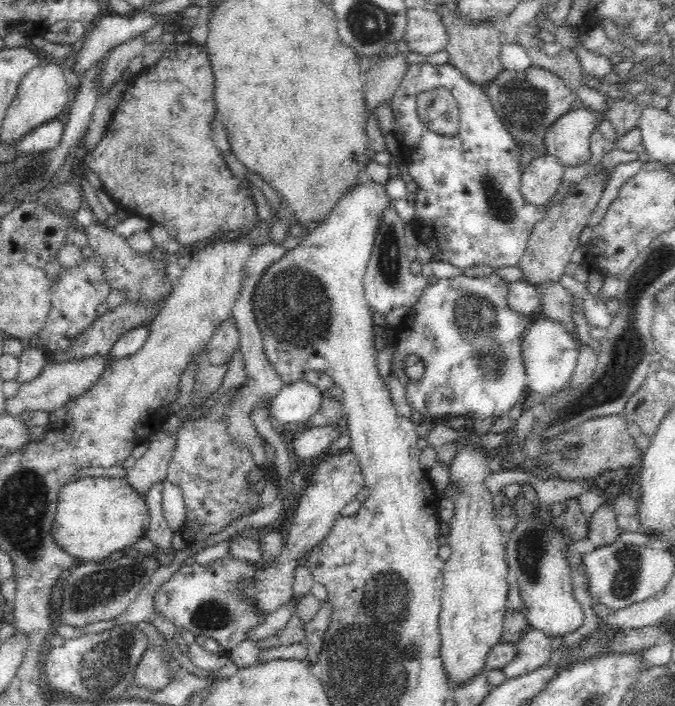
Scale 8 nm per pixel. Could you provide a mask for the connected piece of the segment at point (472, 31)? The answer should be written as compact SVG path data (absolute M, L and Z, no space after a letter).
M456 9L440 11L441 19L447 28L449 38L445 50L449 52L449 63L453 64L462 75L466 76L473 84L485 89L499 72L503 64L500 60L500 51L503 42L502 31L496 28L492 21L472 23L456 15Z

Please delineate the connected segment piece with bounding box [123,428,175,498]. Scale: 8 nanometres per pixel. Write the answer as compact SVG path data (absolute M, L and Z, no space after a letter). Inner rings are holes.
M159 428L147 439L149 440L147 451L123 476L144 498L152 484L166 478L175 445L175 435L169 435Z

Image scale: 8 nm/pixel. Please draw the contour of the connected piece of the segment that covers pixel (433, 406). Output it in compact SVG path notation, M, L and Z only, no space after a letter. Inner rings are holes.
M494 273L481 278L471 278L470 276L460 274L450 279L431 280L424 290L422 297L411 307L408 314L398 324L396 327L396 351L394 352L394 359L392 360L390 370L394 376L398 377L404 383L408 402L411 404L413 410L420 412L424 420L428 418L449 419L452 417L470 416L474 418L474 423L472 424L473 433L479 437L486 434L498 417L507 414L512 406L516 404L518 397L524 392L524 388L528 386L524 361L522 361L522 340L524 340L524 333L528 330L533 318L528 318L525 315L520 315L512 311L512 309L508 309L508 294L509 283L506 283L506 281L500 279ZM412 354L420 356L420 359L424 361L423 375L414 382L405 380L404 372L402 372L403 361Z

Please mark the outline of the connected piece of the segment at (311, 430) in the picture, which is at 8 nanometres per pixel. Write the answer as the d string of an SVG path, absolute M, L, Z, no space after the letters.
M338 423L334 425L318 426L318 427L308 427L304 428L304 432L296 432L295 438L293 439L292 446L294 447L294 452L296 453L296 458L299 462L303 462L312 457L318 456L332 444L341 434L347 434L347 432L340 433L338 431Z

